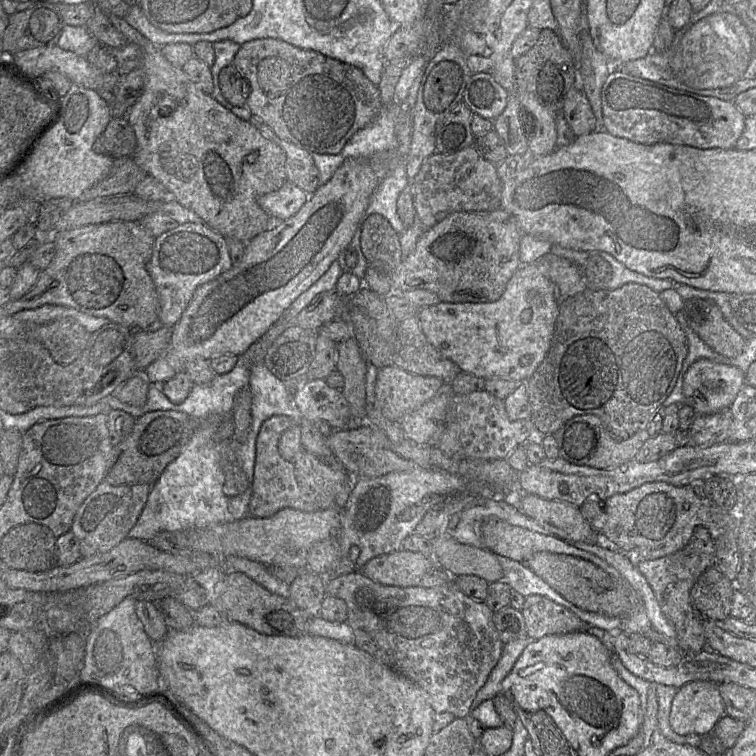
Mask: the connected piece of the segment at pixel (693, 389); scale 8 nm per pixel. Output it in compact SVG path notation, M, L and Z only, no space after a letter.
M707 358L699 359L685 374L683 383L685 404L691 406L698 415L718 413L730 408L745 384L746 375L738 367L714 362Z

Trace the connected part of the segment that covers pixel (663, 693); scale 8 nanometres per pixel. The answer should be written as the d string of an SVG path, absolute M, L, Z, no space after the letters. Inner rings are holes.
M652 684L655 688L658 712L657 719L661 733L668 740L678 744L689 744L692 746L699 746L700 740L703 736L697 734L679 735L673 731L669 723L669 714L671 704L678 688L674 686L667 686L663 684Z

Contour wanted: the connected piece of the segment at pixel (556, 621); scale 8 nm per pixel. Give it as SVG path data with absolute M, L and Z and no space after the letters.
M542 595L525 597L521 612L529 639L588 630L589 627L571 610Z

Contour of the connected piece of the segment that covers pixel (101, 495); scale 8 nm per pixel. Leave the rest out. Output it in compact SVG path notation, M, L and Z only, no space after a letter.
M105 479L78 508L70 531L76 536L82 557L101 554L128 537L138 521L153 484L111 485Z

